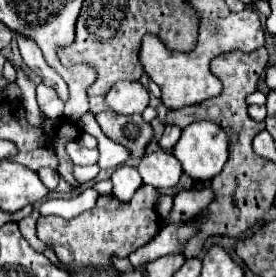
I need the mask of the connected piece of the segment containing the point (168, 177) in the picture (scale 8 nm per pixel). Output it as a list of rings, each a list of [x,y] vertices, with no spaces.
[[[155,150],[143,156],[137,164],[137,170],[143,178],[143,184],[149,184],[157,190],[175,188],[183,174],[179,160],[171,152],[165,152],[165,150]]]

